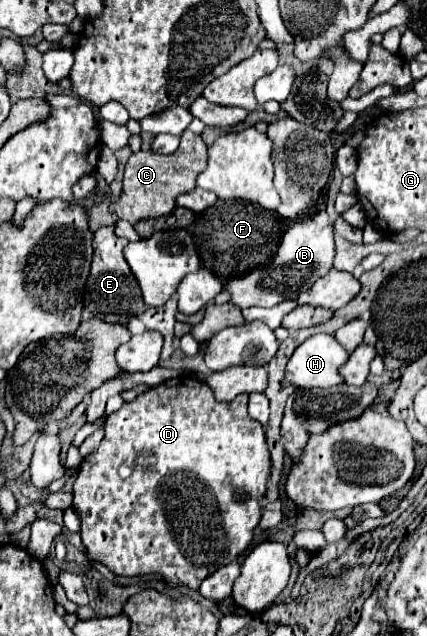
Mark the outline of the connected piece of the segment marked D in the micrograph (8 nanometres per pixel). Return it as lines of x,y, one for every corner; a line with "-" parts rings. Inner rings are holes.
185,375
147,389
135,401
125,403
117,413
109,415
109,419
105,423
105,437
103,437
101,445
83,459
83,463
79,467
79,475
73,483
73,509
77,511
77,515
81,519
81,539
89,551
89,559
103,563
117,575
159,573
169,585
187,585
191,589
199,589
201,581
207,575
211,575
213,571
217,571
219,567
223,567
227,563
233,563
239,557
239,553
243,553
247,549
247,545
253,537
253,529
257,527
257,523
261,519
261,499
267,489
269,467
271,467
271,461
269,461
269,449
265,443
265,431
259,421
255,421
247,415
247,395
245,393
239,393
233,401
219,403
219,401
215,401
215,397
205,381
185,377
-
121,467
127,467
127,475
123,475
119,471
-
199,557
203,557
205,563
199,563
197,561

